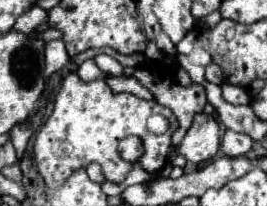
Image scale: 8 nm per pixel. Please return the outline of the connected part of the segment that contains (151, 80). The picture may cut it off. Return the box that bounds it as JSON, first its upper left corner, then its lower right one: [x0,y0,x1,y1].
[126,67,207,161]

